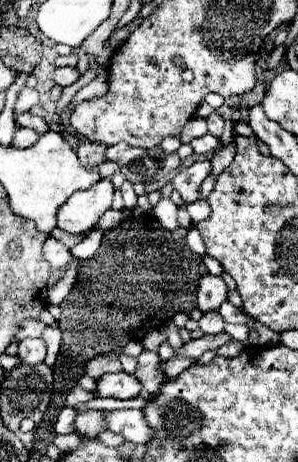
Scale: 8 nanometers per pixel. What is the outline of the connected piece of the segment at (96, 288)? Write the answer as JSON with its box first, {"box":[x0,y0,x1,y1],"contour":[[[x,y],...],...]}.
{"box":[54,215,206,393],"contour":[[[142,215],[142,217],[130,217],[122,221],[118,227],[104,231],[102,245],[98,253],[92,259],[82,261],[82,283],[86,283],[86,295],[78,295],[78,291],[70,291],[70,295],[62,301],[62,315],[60,315],[60,329],[64,333],[62,347],[58,353],[58,359],[54,363],[54,385],[58,391],[66,393],[72,385],[78,383],[78,379],[84,375],[86,361],[108,355],[108,339],[128,339],[128,341],[142,341],[144,333],[150,329],[164,327],[168,319],[172,319],[178,311],[188,313],[192,307],[196,307],[196,287],[198,279],[206,275],[206,267],[202,263],[202,257],[192,253],[186,245],[186,229],[176,227],[174,231],[164,229],[154,217]]]}

